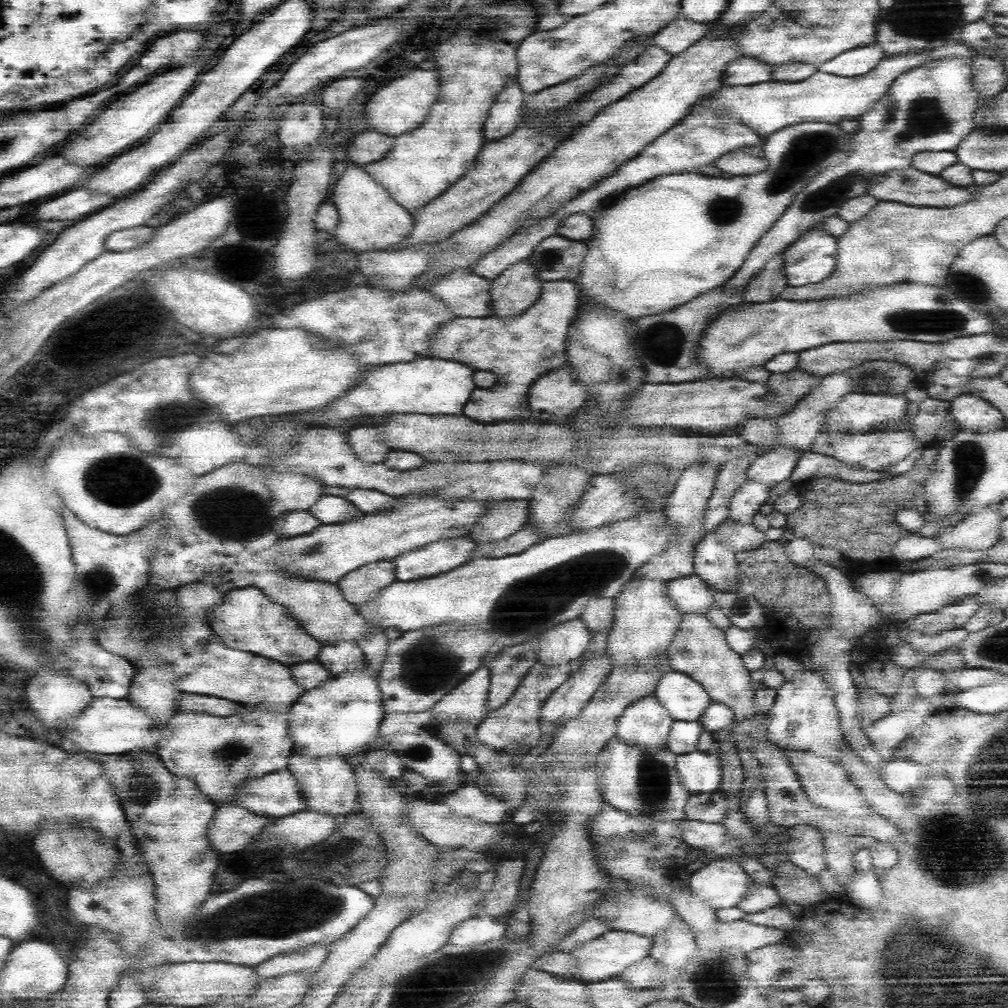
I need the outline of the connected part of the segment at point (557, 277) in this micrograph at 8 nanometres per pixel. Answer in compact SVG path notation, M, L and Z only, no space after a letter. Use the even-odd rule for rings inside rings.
M556 234L538 244L534 254L528 258L528 264L534 262L534 272L538 270L538 280L542 282L576 282L586 252L586 242Z

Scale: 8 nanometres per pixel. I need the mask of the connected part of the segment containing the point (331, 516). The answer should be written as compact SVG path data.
M322 496L308 512L324 524L342 524L364 516L362 510L358 510L352 502L342 496Z

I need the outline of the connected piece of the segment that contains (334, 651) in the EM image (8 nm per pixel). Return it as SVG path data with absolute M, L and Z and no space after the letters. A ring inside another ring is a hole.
M336 642L322 646L322 652L316 658L320 664L324 664L332 676L352 672L352 670L362 670L366 664L364 650L356 646L354 642Z

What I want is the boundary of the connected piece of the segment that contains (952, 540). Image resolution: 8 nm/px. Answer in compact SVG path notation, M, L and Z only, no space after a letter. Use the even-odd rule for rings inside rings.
M1000 504L986 506L974 514L964 516L964 520L956 526L942 524L942 530L936 536L940 544L948 548L970 548L970 550L992 550L994 544L1000 542L1002 534L1002 512Z

